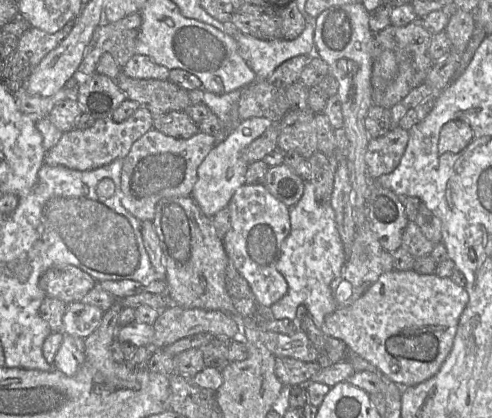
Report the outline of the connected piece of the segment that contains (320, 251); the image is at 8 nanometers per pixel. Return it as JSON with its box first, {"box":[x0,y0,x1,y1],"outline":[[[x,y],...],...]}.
{"box":[271,180,345,328],"outline":[[[305,180],[304,192],[299,202],[290,208],[291,229],[281,247],[277,270],[288,284],[287,294],[271,306],[275,319],[296,321],[297,308],[305,305],[317,327],[322,328],[325,318],[337,310],[331,283],[341,274],[345,263],[345,251],[341,241],[335,213],[330,203],[321,204],[315,198],[315,187]]]}

